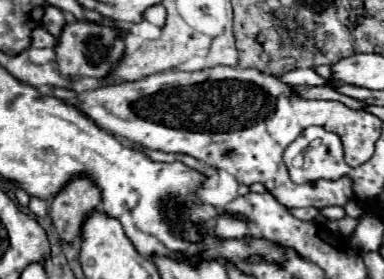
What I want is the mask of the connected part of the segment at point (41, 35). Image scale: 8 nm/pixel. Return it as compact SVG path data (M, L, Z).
M37 26L33 32L31 32L31 46L35 48L53 48L55 46L55 36L51 36L45 28Z

